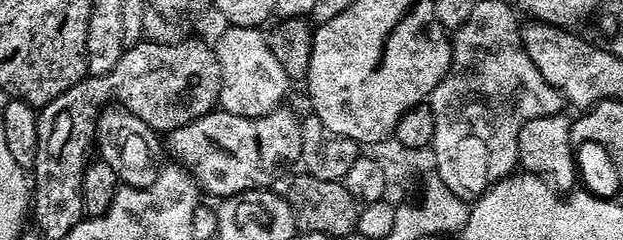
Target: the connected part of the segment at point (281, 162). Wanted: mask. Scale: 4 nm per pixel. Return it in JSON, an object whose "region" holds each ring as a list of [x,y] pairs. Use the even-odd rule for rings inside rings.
{"region":[[[215,108],[210,111],[210,113],[200,116],[196,120],[192,120],[188,124],[184,124],[180,128],[169,131],[164,138],[164,146],[168,151],[169,157],[171,159],[177,160],[179,163],[185,164],[192,171],[193,177],[196,179],[199,187],[203,191],[206,190],[210,194],[215,194],[215,199],[221,200],[223,198],[231,198],[233,194],[242,194],[246,190],[261,190],[263,188],[273,187],[274,181],[278,178],[278,173],[281,172],[285,166],[290,166],[297,163],[300,159],[300,128],[302,127],[299,115],[294,115],[292,111],[285,110],[285,108],[279,108],[276,110],[269,110],[267,114],[261,114],[259,118],[249,118],[248,116],[240,116],[239,114],[233,114],[227,110],[221,108]]]}

